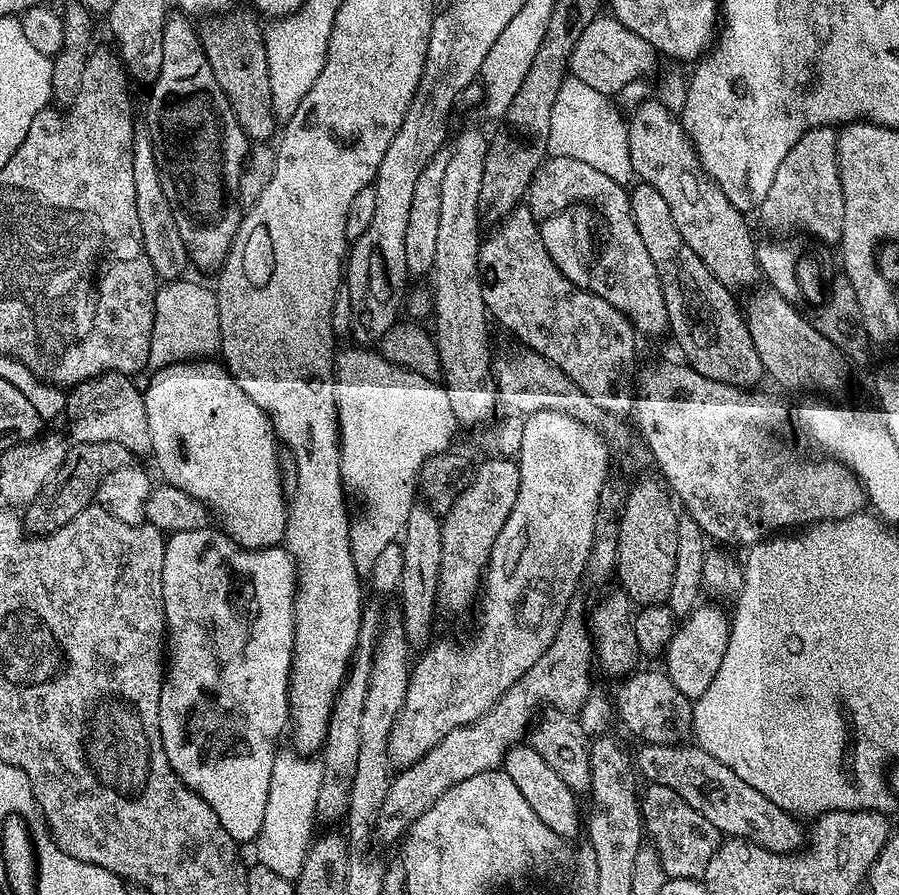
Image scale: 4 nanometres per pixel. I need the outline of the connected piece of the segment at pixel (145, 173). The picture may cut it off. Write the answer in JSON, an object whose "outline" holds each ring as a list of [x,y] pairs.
{"outline":[[[138,124],[132,138],[133,179],[135,202],[137,203],[138,226],[141,227],[143,249],[150,258],[150,266],[154,266],[157,277],[161,281],[175,281],[185,275],[190,268],[185,243],[175,225],[173,211],[162,191],[161,178],[158,176],[157,163],[154,161],[153,143],[150,142],[148,129]]]}

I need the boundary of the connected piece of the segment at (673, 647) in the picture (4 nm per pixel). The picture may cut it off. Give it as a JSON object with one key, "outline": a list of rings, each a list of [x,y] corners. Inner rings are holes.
{"outline":[[[701,603],[673,631],[668,650],[662,657],[663,667],[670,682],[690,701],[697,701],[710,682],[714,682],[714,674],[718,674],[718,666],[722,666],[722,658],[726,654],[728,634],[730,631],[730,616],[716,604]],[[684,624],[684,625],[682,625]],[[668,667],[668,668],[667,668]]]}

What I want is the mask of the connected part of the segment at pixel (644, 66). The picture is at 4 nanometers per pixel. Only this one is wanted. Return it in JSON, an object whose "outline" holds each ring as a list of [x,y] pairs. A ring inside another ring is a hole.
{"outline":[[[601,14],[582,30],[578,42],[572,51],[572,57],[568,60],[571,75],[576,76],[586,86],[598,90],[602,94],[612,96],[623,90],[627,84],[640,80],[658,61],[656,49],[646,42],[646,38],[638,38],[622,22],[618,22],[611,14]]]}

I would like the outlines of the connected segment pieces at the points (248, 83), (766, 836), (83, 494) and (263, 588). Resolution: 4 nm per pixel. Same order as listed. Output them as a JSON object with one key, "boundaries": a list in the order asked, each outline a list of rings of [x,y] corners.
{"boundaries":[[[[237,6],[211,17],[207,21],[208,29],[203,29],[202,43],[206,58],[214,70],[214,78],[232,103],[238,126],[242,126],[249,141],[268,142],[277,135],[278,121],[272,109],[266,32],[263,27],[260,29],[260,24],[256,21],[257,13],[245,8]]],[[[695,743],[646,744],[634,752],[634,768],[648,784],[670,786],[688,805],[694,806],[706,822],[711,822],[721,834],[737,840],[749,840],[771,852],[798,852],[806,844],[806,828],[793,813],[782,810],[766,794],[742,782],[730,766],[722,766],[714,754],[702,750]]],[[[82,442],[73,443],[64,453],[64,461],[60,469],[42,486],[42,490],[23,509],[22,519],[25,529],[33,537],[48,536],[54,530],[62,530],[66,522],[74,522],[82,510],[89,508],[96,499],[98,486],[114,470],[119,468],[131,468],[134,464],[134,457],[126,446],[118,442]]],[[[215,527],[199,528],[198,530],[186,530],[185,532],[174,532],[167,537],[164,545],[164,561],[162,562],[162,598],[164,599],[164,623],[166,625],[166,671],[164,673],[164,685],[162,686],[162,694],[160,695],[160,737],[162,738],[162,746],[166,750],[166,758],[170,762],[170,766],[178,774],[178,778],[182,778],[182,782],[190,790],[194,790],[206,802],[206,806],[210,806],[210,810],[214,810],[214,814],[218,814],[218,822],[222,822],[222,826],[226,826],[226,834],[230,834],[230,838],[235,840],[237,845],[251,845],[257,834],[262,830],[262,818],[266,818],[266,794],[270,794],[270,774],[274,770],[274,758],[278,751],[276,743],[280,740],[280,735],[285,735],[286,729],[290,724],[288,714],[288,687],[290,686],[290,674],[292,673],[292,651],[295,644],[295,626],[296,626],[296,564],[292,560],[292,556],[288,553],[288,549],[283,546],[274,548],[243,548],[235,544],[223,530],[217,530]]]]}

